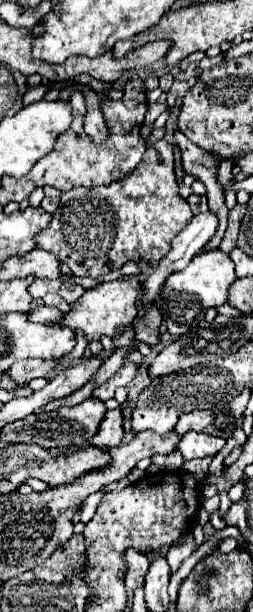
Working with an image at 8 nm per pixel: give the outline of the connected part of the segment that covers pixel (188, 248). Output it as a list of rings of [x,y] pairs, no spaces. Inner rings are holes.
[[[205,211],[192,217],[191,223],[173,239],[173,247],[169,255],[163,257],[159,267],[143,281],[143,289],[147,293],[143,299],[145,305],[151,305],[157,299],[159,287],[163,287],[163,279],[167,279],[171,271],[185,269],[191,263],[191,259],[199,251],[203,251],[203,247],[215,235],[217,227],[219,227],[219,219],[213,211]]]

